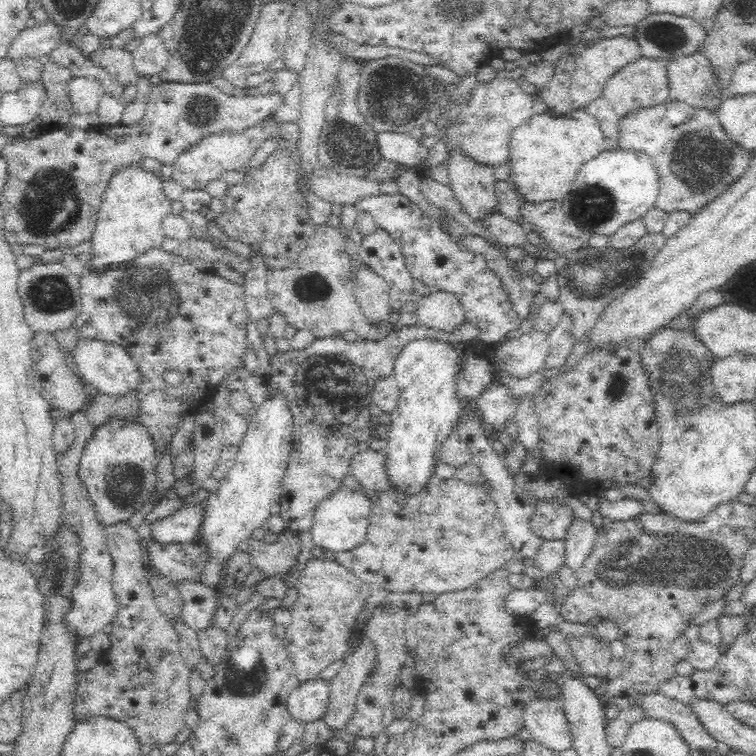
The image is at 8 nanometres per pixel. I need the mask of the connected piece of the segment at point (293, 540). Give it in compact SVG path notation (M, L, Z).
M285 532L280 534L278 542L263 543L262 540L252 544L251 563L260 572L269 577L286 574L296 566L298 552L300 552L300 539L296 534Z

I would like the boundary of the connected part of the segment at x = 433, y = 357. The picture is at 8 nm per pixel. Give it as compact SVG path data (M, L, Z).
M416 338L404 344L396 356L393 377L400 389L398 406L391 412L385 453L389 481L394 489L416 494L434 478L436 461L444 439L455 429L462 403L456 397L462 350L439 338Z

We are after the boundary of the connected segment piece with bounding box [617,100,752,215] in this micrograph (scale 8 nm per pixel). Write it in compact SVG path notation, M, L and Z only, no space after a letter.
M672 100L654 108L630 112L620 120L620 148L642 151L652 158L659 176L655 206L666 212L686 211L694 215L736 182L752 154L732 143L713 109L700 110Z

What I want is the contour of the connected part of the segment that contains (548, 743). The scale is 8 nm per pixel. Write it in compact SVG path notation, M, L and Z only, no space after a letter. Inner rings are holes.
M542 697L528 702L523 711L523 727L542 746L562 752L572 747L572 735L560 699Z

